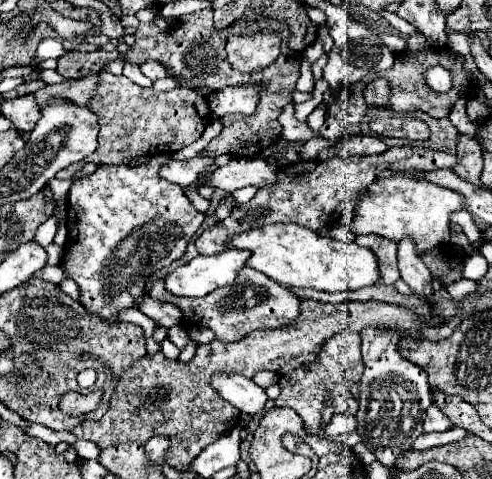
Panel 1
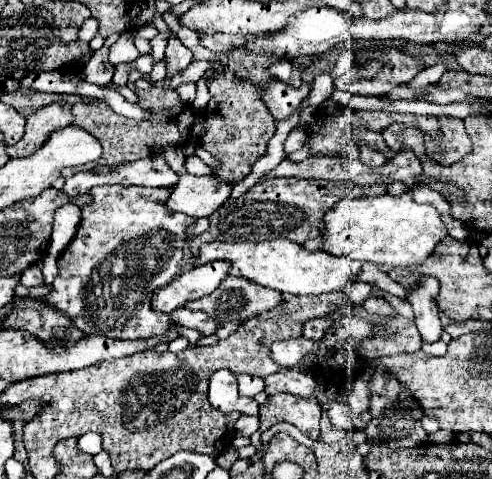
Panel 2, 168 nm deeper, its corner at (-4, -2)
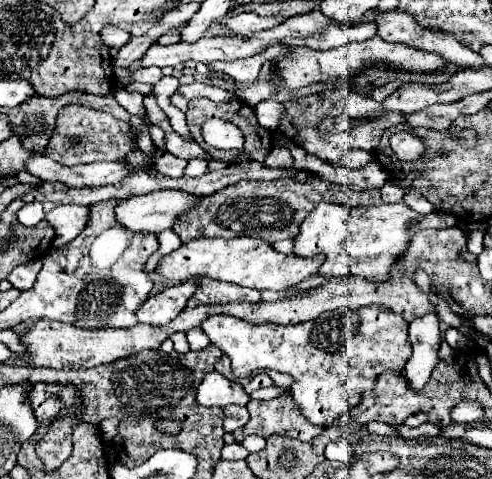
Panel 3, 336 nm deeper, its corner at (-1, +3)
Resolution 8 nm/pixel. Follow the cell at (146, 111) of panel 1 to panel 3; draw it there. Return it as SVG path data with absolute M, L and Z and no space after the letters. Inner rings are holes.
M69 106L61 110L61 116L57 118L57 128L53 134L53 140L49 144L49 154L53 160L57 160L63 166L75 166L75 164L91 164L99 160L123 160L125 154L129 154L133 148L133 142L129 138L129 124L119 122L113 116L97 110L89 110L85 106ZM71 138L79 138L79 144L71 144Z

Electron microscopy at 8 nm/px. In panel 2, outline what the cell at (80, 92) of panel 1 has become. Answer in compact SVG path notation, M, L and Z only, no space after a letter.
M56 101L46 107L40 107L26 119L26 133L16 145L8 147L8 155L10 157L28 157L40 145L44 145L44 141L48 139L48 133L52 133L52 129L70 125L72 119L74 119L72 105L66 101Z

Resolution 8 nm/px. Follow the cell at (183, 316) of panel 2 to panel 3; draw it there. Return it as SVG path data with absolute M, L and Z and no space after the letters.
M365 306L359 310L337 310L321 314L315 320L295 324L295 326L277 326L277 324L265 324L265 326L251 326L243 320L237 320L233 316L211 316L201 326L203 332L209 336L209 340L221 348L223 354L231 360L231 372L235 378L249 378L253 370L265 370L273 368L279 372L287 372L295 378L291 386L291 398L299 406L301 414L317 426L331 426L341 414L349 412L353 406L357 406L357 400L361 398L361 392L371 388L373 380L373 366L375 366L375 378L387 370L403 370L405 360L409 358L409 338L407 338L407 322L391 312L385 306Z

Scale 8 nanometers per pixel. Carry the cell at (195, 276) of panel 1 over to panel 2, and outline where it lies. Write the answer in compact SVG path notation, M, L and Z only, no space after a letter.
M210 261L206 265L198 265L190 271L184 271L180 277L176 277L166 287L154 293L154 309L170 313L172 309L182 307L186 301L210 295L228 277L230 267L232 265L228 265L228 261Z

